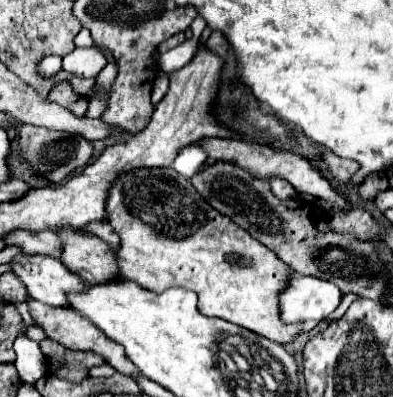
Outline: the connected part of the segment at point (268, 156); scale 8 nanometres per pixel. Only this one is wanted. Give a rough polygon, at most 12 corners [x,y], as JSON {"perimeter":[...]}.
{"perimeter":[[205,138],[209,158],[253,176],[285,178],[297,192],[347,202],[307,160],[233,138]]}

